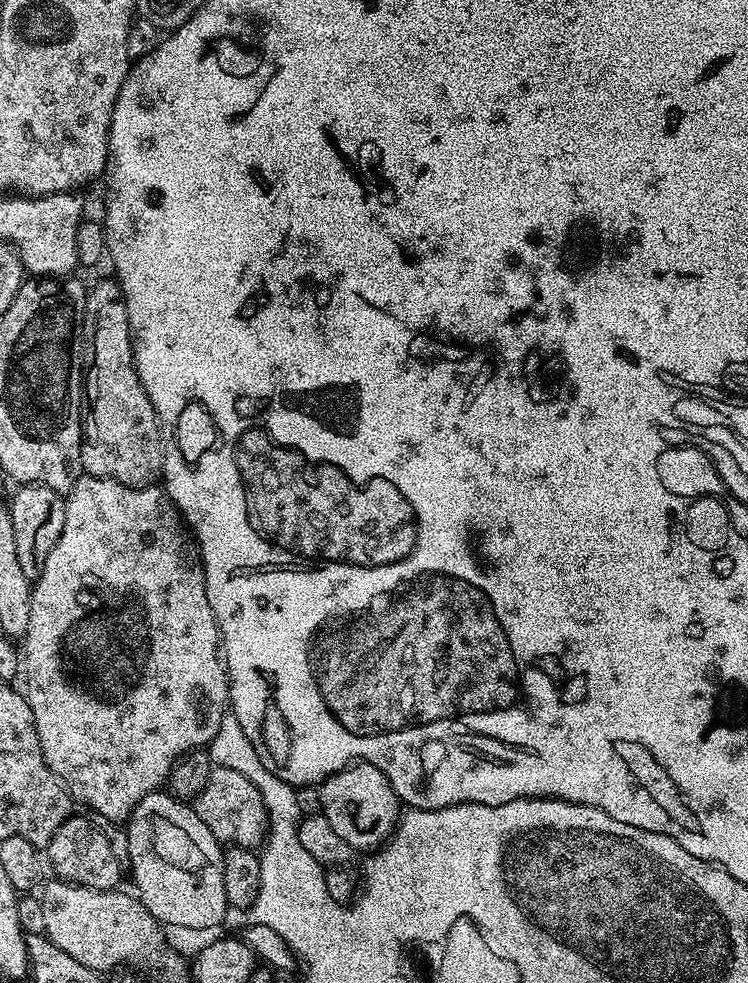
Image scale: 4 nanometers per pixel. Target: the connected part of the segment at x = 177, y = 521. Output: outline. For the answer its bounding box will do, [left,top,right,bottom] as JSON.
[22,474,229,822]

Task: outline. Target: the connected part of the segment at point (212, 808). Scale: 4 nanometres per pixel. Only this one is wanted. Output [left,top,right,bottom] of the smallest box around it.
[194,767,268,849]

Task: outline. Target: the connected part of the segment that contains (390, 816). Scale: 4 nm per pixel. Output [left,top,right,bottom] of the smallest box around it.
[319,762,402,853]

